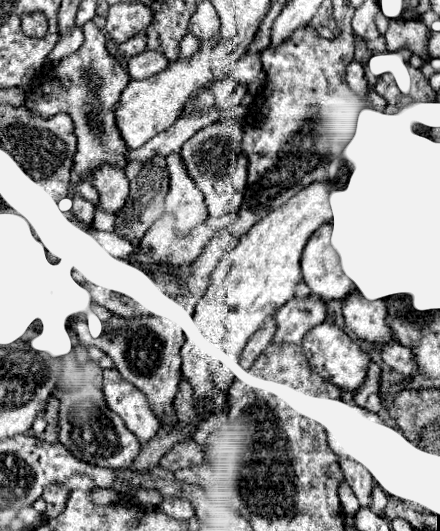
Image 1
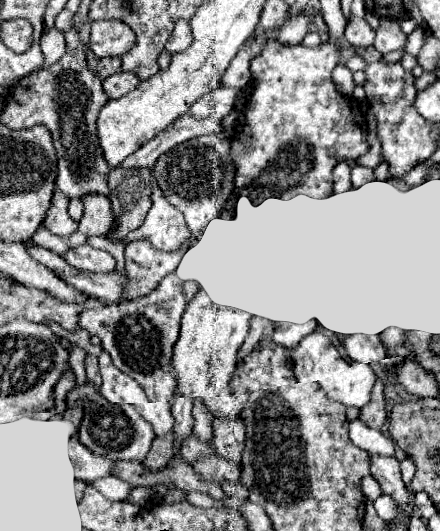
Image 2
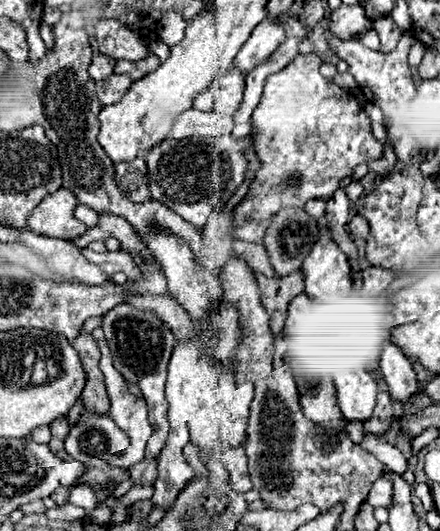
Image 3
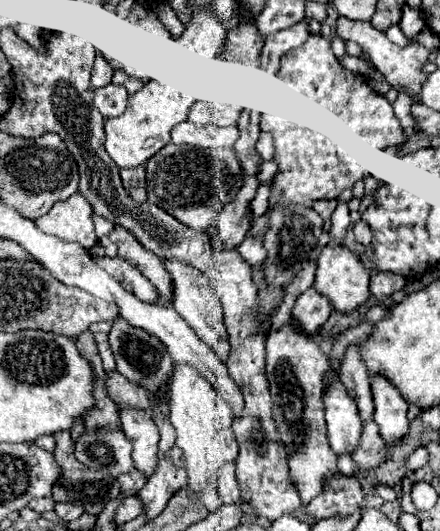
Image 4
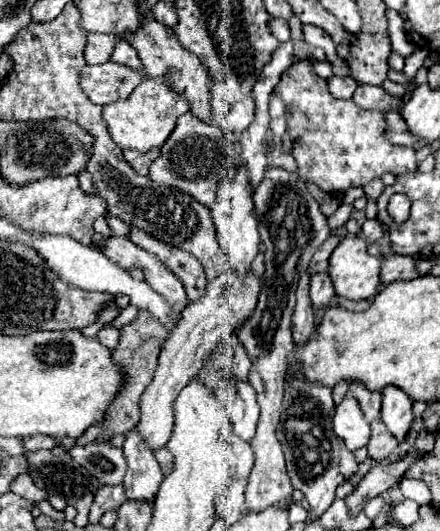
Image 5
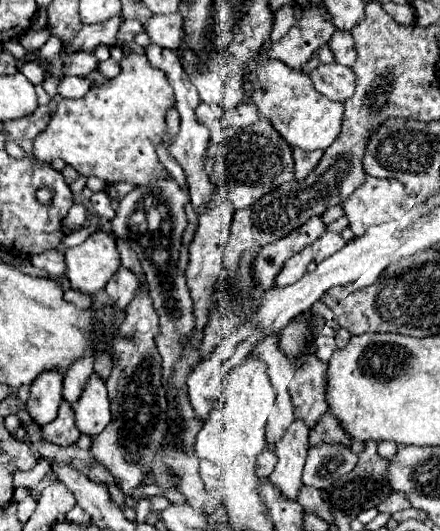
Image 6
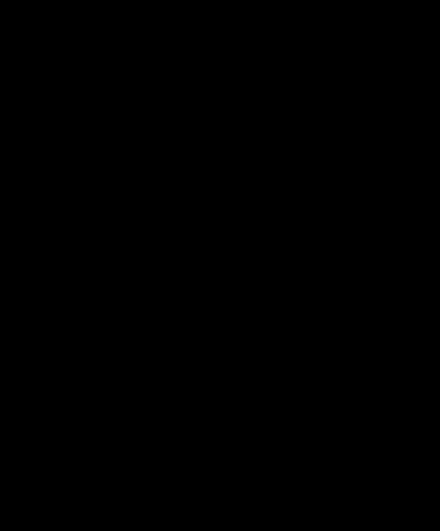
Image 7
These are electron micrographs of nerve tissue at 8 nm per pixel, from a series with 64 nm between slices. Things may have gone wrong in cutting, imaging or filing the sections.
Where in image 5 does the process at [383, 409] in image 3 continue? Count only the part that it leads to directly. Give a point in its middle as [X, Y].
[383, 444]

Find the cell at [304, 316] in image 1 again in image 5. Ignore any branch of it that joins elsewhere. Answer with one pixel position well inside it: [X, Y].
[323, 293]

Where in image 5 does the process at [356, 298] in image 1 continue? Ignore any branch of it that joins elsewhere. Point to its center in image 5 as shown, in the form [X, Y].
[397, 414]

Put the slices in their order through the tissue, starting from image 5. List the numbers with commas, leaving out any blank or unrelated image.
5, 6, 4, 3, 2, 1

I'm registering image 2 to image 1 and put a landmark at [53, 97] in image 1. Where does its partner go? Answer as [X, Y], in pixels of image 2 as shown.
[36, 110]

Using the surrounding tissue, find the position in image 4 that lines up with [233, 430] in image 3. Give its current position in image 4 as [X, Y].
[220, 438]

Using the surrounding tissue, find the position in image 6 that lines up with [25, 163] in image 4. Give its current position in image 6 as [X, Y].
[429, 147]

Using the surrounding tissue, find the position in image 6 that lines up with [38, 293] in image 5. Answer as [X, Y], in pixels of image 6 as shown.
[390, 295]

